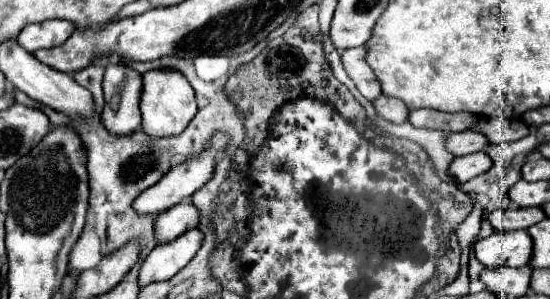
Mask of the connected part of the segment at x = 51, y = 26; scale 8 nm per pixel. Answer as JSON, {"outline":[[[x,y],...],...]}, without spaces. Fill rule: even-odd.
{"outline":[[[51,19],[45,23],[27,25],[27,29],[23,29],[17,39],[19,39],[21,47],[25,47],[29,53],[33,53],[35,49],[61,45],[73,31],[75,31],[75,27],[71,25],[71,21]]]}

